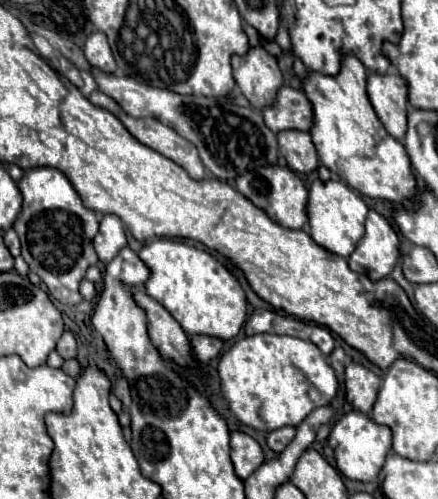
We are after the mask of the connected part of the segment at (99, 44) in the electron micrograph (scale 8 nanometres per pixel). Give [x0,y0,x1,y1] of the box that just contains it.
[83,31,117,73]

